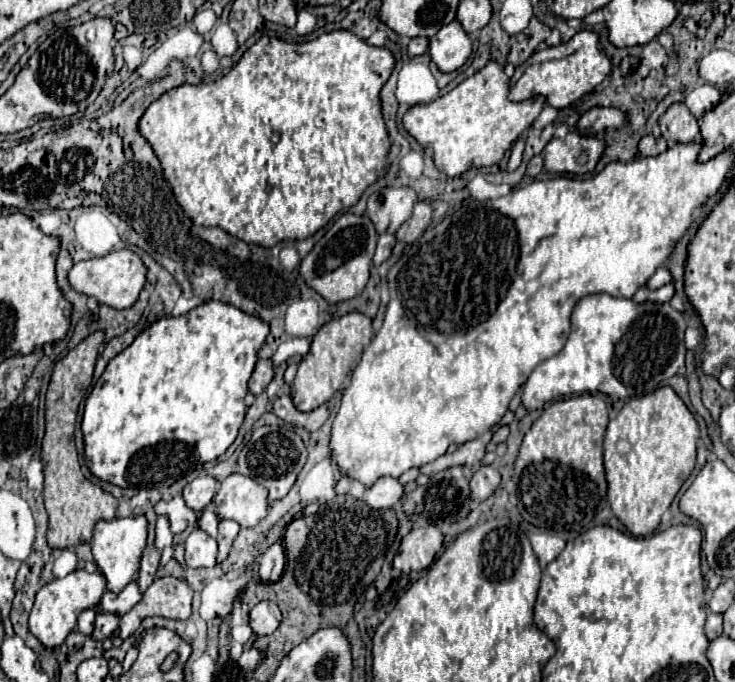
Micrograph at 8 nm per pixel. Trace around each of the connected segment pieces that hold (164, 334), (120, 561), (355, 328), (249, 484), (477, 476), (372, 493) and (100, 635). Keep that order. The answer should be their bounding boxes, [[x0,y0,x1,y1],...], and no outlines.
[[83,300,269,488],[91,516,149,592],[293,312,373,412],[213,474,269,528],[471,466,501,500],[363,478,405,508],[93,614,119,640]]

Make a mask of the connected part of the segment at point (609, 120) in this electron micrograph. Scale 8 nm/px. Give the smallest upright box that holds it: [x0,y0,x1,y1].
[577,108,625,136]

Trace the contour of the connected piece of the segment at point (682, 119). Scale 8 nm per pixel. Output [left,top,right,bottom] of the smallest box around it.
[659,102,699,144]

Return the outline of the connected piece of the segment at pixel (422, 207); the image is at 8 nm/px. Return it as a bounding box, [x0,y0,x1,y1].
[395,202,433,244]

